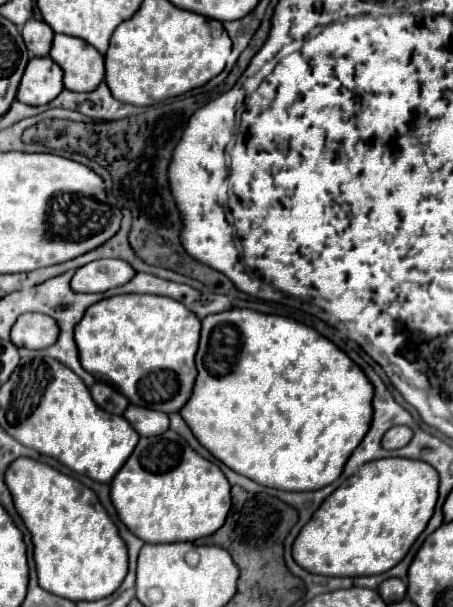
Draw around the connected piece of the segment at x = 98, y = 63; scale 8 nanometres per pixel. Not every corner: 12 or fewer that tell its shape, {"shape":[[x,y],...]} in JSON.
{"shape":[[55,34],[49,56],[67,90],[91,92],[105,76],[103,54]]}

